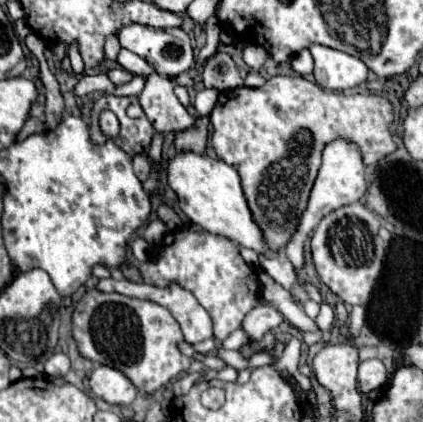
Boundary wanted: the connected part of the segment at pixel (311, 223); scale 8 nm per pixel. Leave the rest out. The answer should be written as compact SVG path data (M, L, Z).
M333 139L331 143L327 143L327 147L323 149L323 163L319 169L319 175L315 179L315 185L311 189L311 197L309 197L309 205L301 217L299 229L293 235L291 243L285 247L285 255L287 259L293 263L295 271L303 269L303 241L307 239L307 235L319 225L319 221L329 215L331 211L345 207L349 203L357 203L363 199L367 191L367 181L365 181L365 163L363 157L359 155L359 147L355 143L351 143L351 139Z

